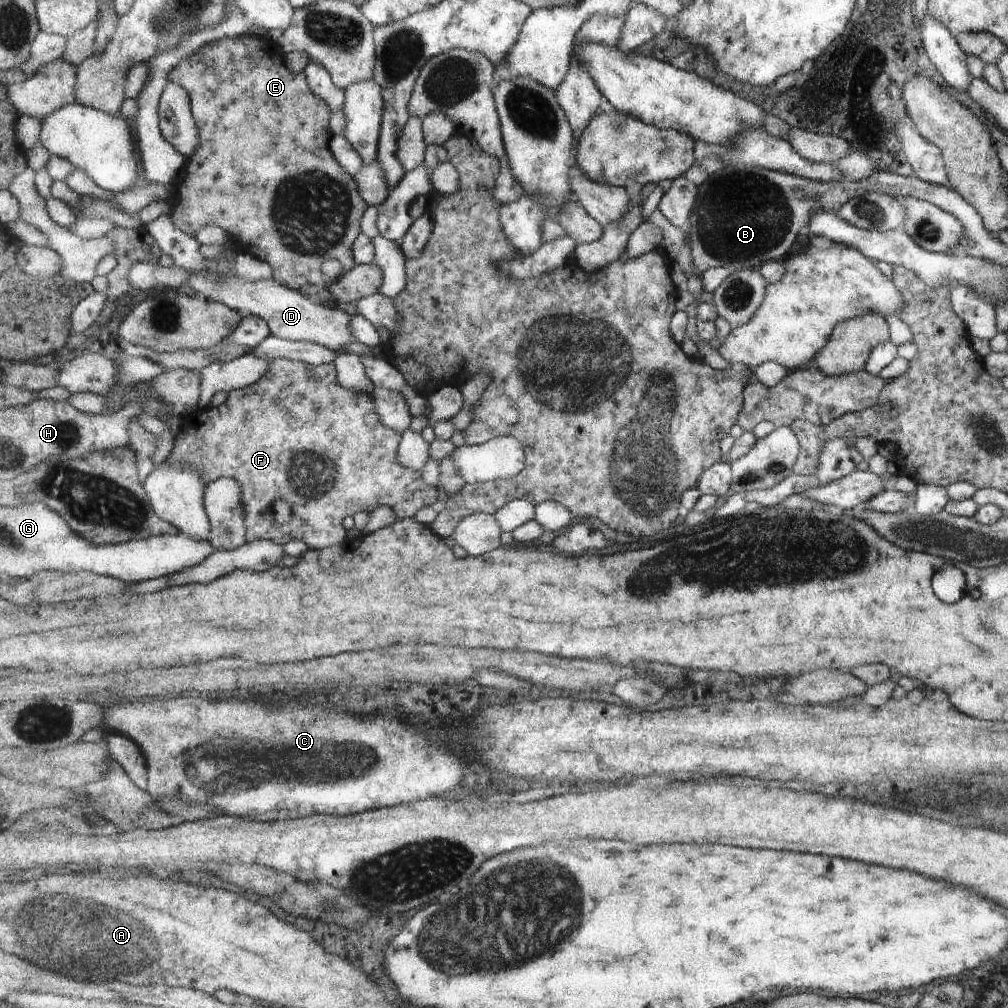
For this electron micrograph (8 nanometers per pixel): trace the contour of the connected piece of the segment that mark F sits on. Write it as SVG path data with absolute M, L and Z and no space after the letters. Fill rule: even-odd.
M275 359L270 364L269 372L259 382L241 390L232 390L224 405L218 407L212 406L208 409L199 408L184 417L184 423L180 430L180 438L175 442L173 454L169 456L169 460L174 465L182 467L187 465L199 467L204 472L204 481L207 483L219 480L221 477L231 477L237 479L242 484L249 541L269 539L284 546L292 540L300 540L306 542L311 549L326 549L333 545L345 543L349 539L347 530L343 527L343 520L347 516L353 516L353 514L360 512L368 512L372 515L374 510L377 510L379 507L388 506L394 510L397 520L403 520L414 518L413 516L417 516L417 512L421 508L433 506L439 500L437 488L429 486L428 482L424 481L421 472L408 469L398 461L398 450L400 449L401 441L402 434L396 433L383 424L373 394L360 393L345 388L339 382L338 372L334 364L313 366L291 359ZM278 500L288 502L293 509L294 517L289 524L280 525L270 519L272 504Z

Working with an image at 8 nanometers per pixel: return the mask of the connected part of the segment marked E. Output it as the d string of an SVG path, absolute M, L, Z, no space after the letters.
M239 35L236 37L225 37L213 43L205 43L199 52L181 61L169 75L170 82L177 83L190 96L190 105L194 118L197 118L199 134L201 134L201 144L195 149L192 157L188 158L188 163L181 176L180 182L175 187L175 198L172 204L171 220L176 228L195 237L196 234L206 226L215 225L221 227L231 236L235 242L237 250L251 253L257 258L268 262L274 270L275 280L284 284L291 290L299 291L302 295L321 305L327 304L334 299L331 293L331 283L321 272L321 264L329 258L338 260L343 268L343 273L353 270L356 265L352 248L357 237L361 234L361 218L365 210L369 208L366 200L361 196L356 180L337 162L330 149L330 142L333 137L330 129L330 118L332 110L324 100L321 100L309 86L307 75L304 72L294 73L286 65L284 48L278 41L272 41L268 36L261 35Z

